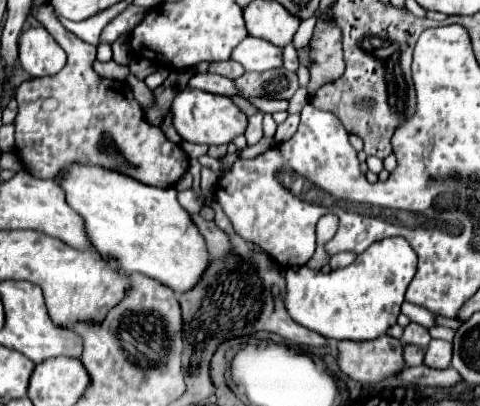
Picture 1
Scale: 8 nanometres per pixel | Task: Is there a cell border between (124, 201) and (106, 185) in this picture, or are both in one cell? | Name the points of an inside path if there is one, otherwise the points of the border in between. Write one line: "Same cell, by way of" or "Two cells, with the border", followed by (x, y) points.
Same cell, by way of (114, 195)

